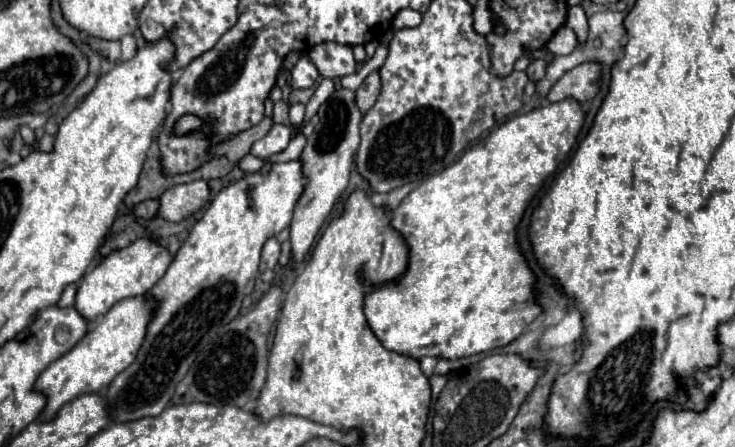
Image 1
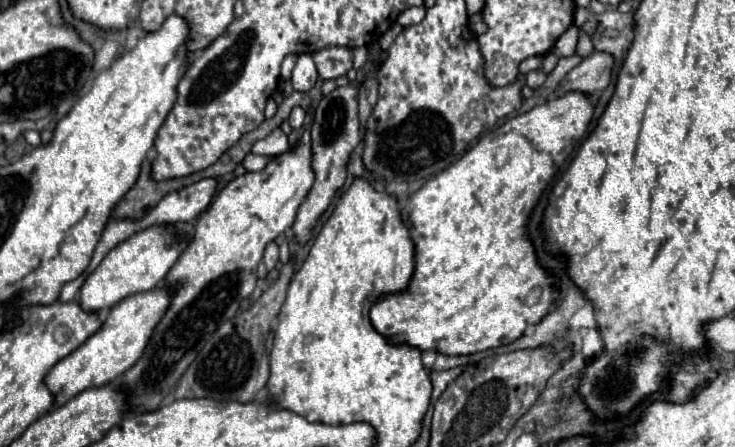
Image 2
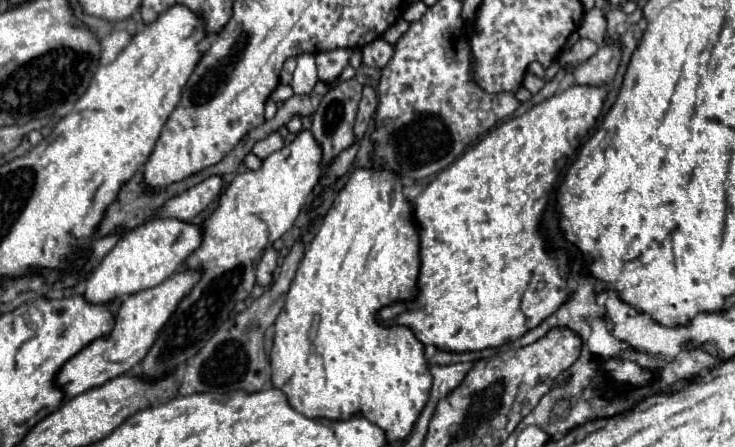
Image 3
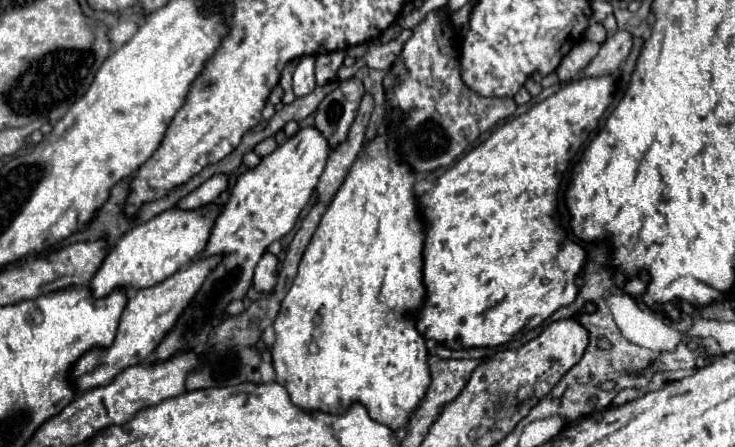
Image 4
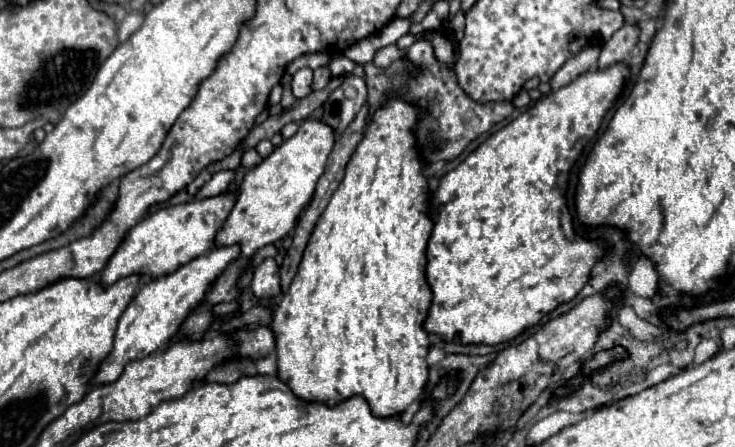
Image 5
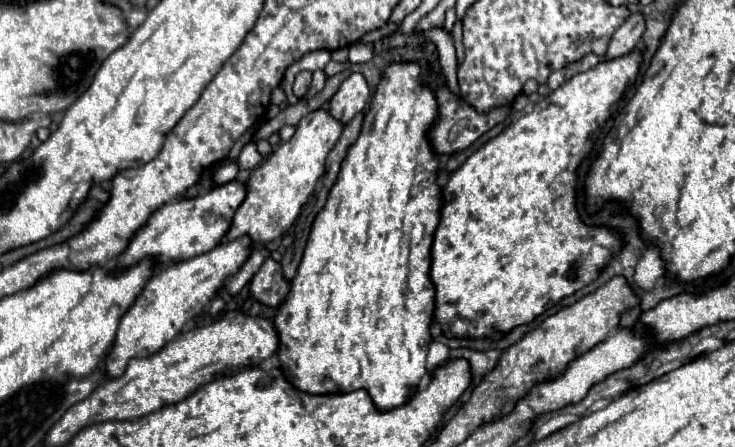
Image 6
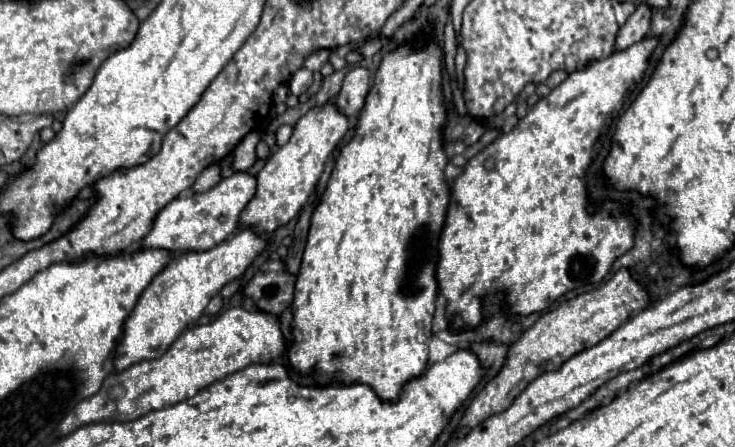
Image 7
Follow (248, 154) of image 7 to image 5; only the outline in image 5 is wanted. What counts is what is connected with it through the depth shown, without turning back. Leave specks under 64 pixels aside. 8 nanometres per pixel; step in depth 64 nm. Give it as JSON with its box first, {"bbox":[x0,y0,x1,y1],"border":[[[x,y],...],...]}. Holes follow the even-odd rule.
{"bbox":[242,148,262,168],"border":[[[248,148],[248,150],[244,150],[244,154],[242,154],[242,166],[244,166],[244,168],[254,168],[254,166],[260,164],[260,160],[262,160],[262,156],[260,156],[254,148]]]}

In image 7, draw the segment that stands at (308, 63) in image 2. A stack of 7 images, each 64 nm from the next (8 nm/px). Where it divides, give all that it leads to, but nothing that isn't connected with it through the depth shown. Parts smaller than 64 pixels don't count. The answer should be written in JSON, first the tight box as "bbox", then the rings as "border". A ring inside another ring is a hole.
{"bbox":[290,68,314,96],"border":[[[300,68],[300,70],[294,72],[294,76],[292,76],[292,80],[290,80],[290,92],[292,92],[294,96],[300,96],[300,94],[304,94],[312,84],[314,84],[312,72],[306,70],[306,68]]]}

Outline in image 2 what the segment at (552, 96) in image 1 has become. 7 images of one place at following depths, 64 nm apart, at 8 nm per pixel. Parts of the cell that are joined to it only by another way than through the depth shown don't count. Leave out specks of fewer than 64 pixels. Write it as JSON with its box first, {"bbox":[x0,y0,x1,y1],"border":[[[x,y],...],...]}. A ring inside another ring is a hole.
{"bbox":[558,52,614,94],"border":[[[592,52],[576,68],[572,68],[572,72],[568,72],[568,82],[558,90],[558,94],[564,94],[568,90],[600,94],[610,84],[612,66],[614,56],[608,56],[608,52]]]}

